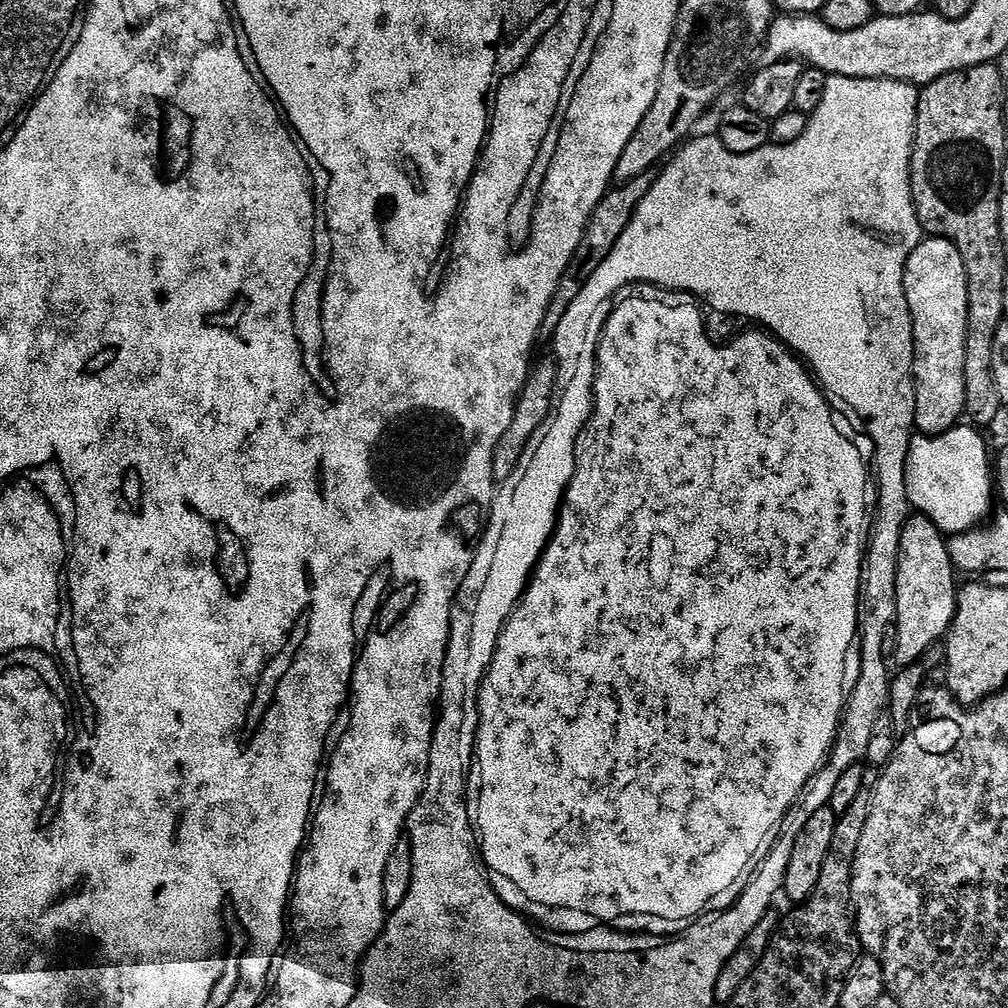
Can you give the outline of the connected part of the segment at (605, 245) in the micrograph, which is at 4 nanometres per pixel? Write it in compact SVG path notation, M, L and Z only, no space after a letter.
M649 170L646 174L638 174L638 178L617 183L615 186L609 187L608 192L598 202L598 206L594 206L594 214L590 214L590 222L582 234L582 242L578 242L578 250L574 250L574 258L570 260L570 265L559 279L554 296L550 300L546 314L543 315L542 326L539 327L536 335L539 345L543 346L546 343L549 345L555 339L566 310L570 308L571 302L578 298L578 294L582 292L582 287L585 286L590 275L598 270L598 266L602 262L606 262L610 250L614 250L614 246L618 242L618 238L622 238L626 226L630 226L642 198L646 198L646 194L650 194L650 186L654 186L656 177L657 173Z

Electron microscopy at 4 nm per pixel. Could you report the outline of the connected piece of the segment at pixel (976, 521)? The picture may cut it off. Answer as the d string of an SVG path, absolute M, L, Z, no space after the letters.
M957 426L941 436L913 435L906 458L906 494L908 503L919 515L930 518L938 530L954 537L961 532L978 529L989 519L988 511L994 502L994 468L990 463L990 452L984 445L977 429L972 426Z

